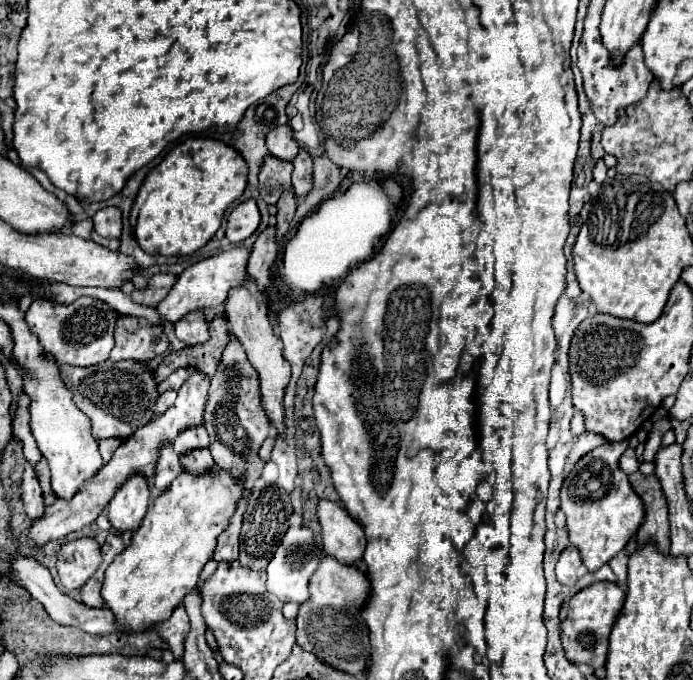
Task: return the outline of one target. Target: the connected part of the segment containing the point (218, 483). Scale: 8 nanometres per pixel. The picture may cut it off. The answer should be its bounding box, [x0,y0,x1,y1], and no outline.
[102,466,242,632]

